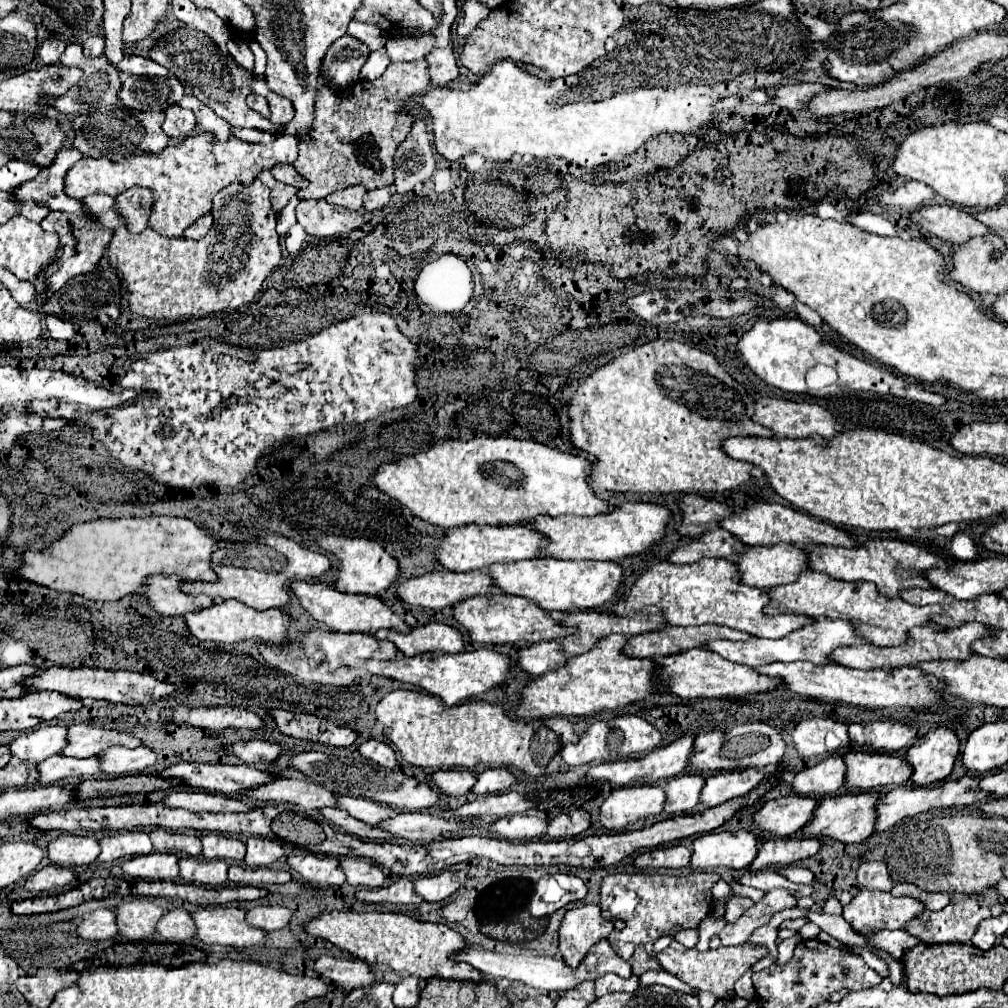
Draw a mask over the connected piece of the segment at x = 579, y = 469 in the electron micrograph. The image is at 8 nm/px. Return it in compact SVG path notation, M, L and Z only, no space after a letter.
M474 437L470 441L439 441L416 455L400 457L398 463L382 465L374 479L386 495L406 505L416 517L432 525L452 529L464 527L464 523L530 523L546 513L550 517L564 513L588 517L610 513L610 503L596 497L590 483L586 481L586 469L590 469L590 461L586 457L564 453L536 441L522 441L514 437Z

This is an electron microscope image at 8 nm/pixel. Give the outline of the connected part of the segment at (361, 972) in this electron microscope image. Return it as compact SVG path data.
M322 955L320 959L316 959L314 971L318 975L342 985L346 991L364 989L374 983L370 965L360 959L336 959L330 955Z

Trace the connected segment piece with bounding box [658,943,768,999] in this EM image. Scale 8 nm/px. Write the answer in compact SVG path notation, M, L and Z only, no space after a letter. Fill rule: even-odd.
M744 943L744 945L736 945L736 947L718 947L716 951L708 949L704 953L698 953L694 949L686 949L686 951L674 951L674 949L666 949L658 955L658 961L660 965L676 975L680 981L688 983L690 987L694 989L700 989L700 991L710 991L714 997L722 999L722 997L728 997L732 991L734 991L734 983L756 963L760 961L762 957L768 955L768 949L762 947L762 945L752 945L752 943Z

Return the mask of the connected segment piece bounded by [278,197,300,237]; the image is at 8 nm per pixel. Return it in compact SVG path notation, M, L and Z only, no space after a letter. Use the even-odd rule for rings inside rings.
M292 197L290 203L284 207L284 211L278 215L278 235L286 235L288 229L296 223L296 205L300 203L300 197Z

